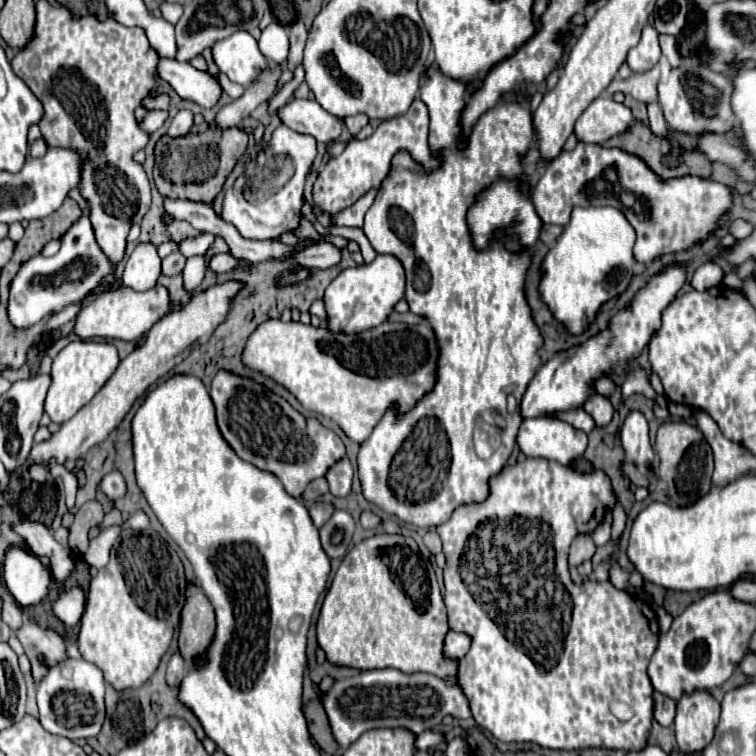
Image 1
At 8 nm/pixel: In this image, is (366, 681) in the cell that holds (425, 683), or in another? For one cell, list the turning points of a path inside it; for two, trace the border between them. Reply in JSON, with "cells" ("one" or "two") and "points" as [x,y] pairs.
{"cells":"one","points":[[395,677]]}

